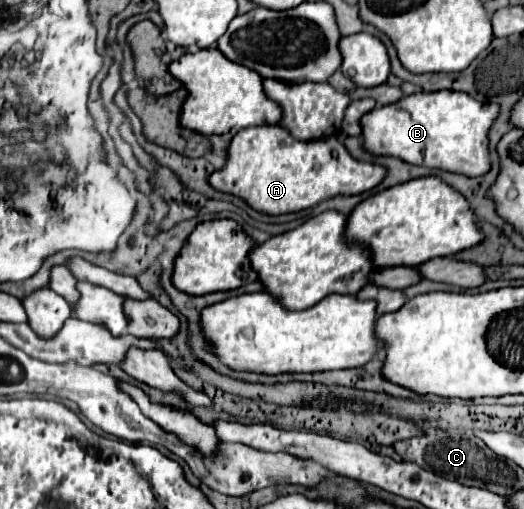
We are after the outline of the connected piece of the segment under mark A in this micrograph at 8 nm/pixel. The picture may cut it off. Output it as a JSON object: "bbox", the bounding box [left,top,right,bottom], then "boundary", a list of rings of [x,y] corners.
{"bbox":[208,125,386,215],"boundary":[[[280,125],[248,127],[238,131],[222,169],[210,173],[208,183],[222,193],[244,199],[252,209],[268,215],[296,213],[334,195],[358,195],[376,187],[386,171],[380,165],[356,161],[336,135],[316,141],[298,141]]]}

